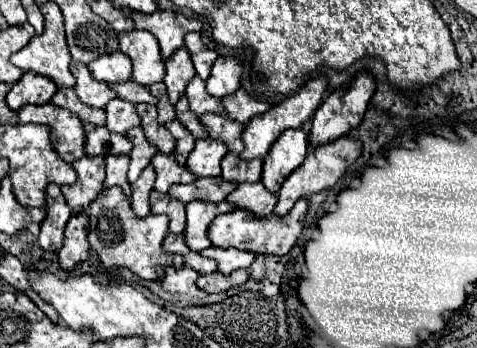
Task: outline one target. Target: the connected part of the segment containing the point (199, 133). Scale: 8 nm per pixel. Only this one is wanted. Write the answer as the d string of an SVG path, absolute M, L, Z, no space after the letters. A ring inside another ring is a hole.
M185 96L175 104L175 112L177 112L177 120L179 120L197 140L207 138L207 132L205 132L205 128L201 126L199 118L189 110L189 104L187 104L187 98L185 98Z

